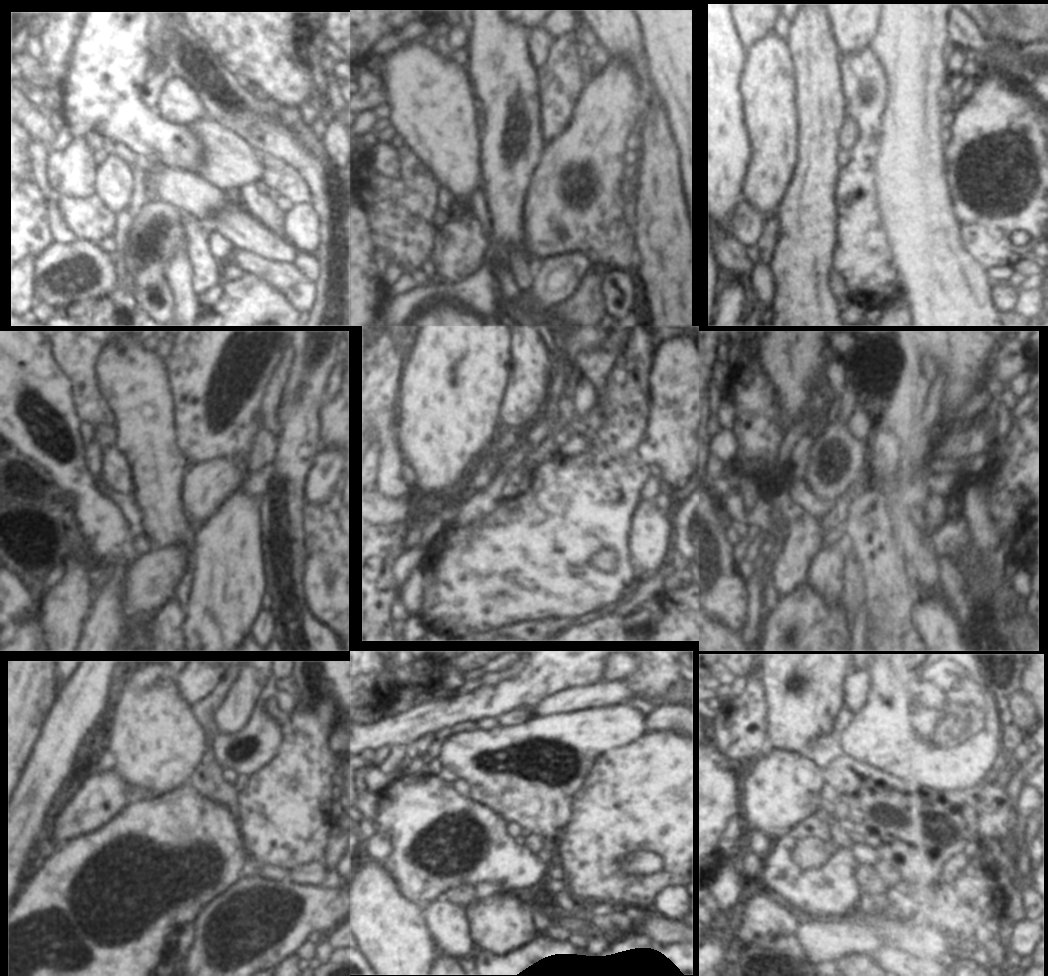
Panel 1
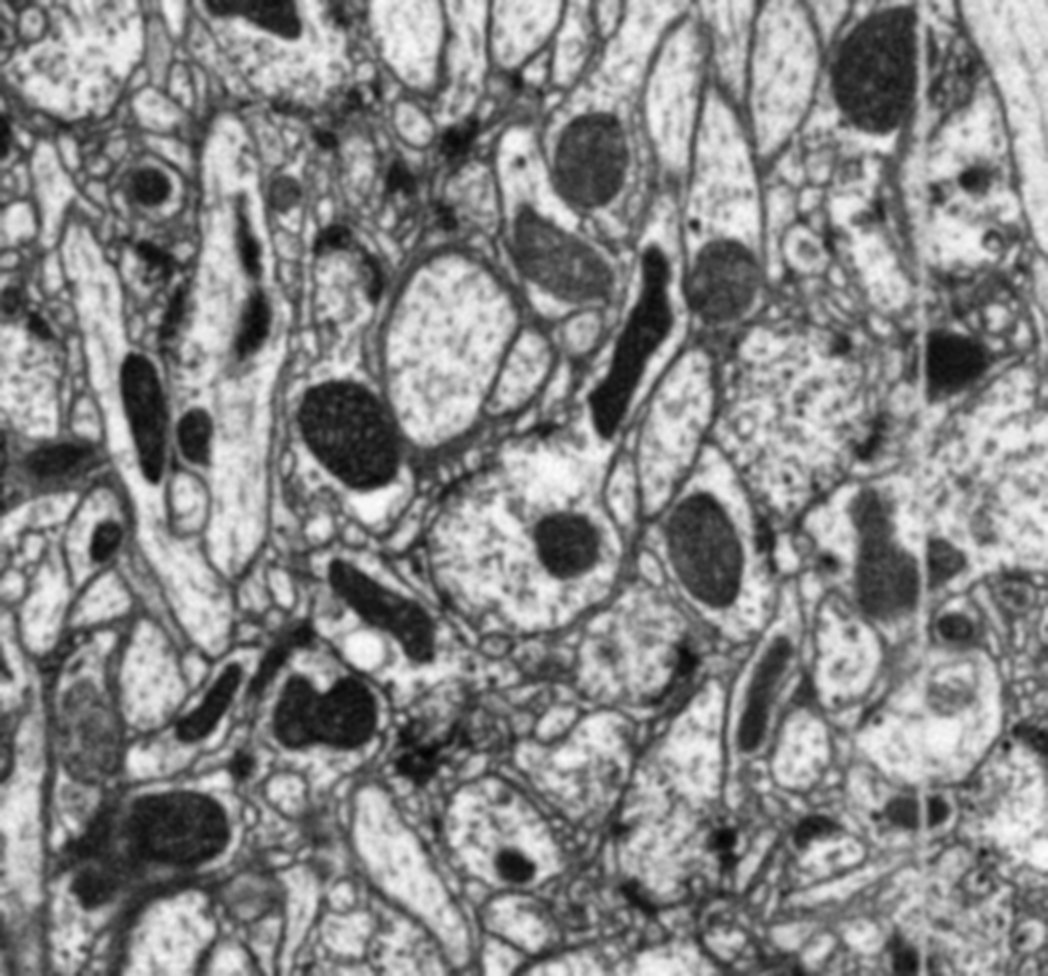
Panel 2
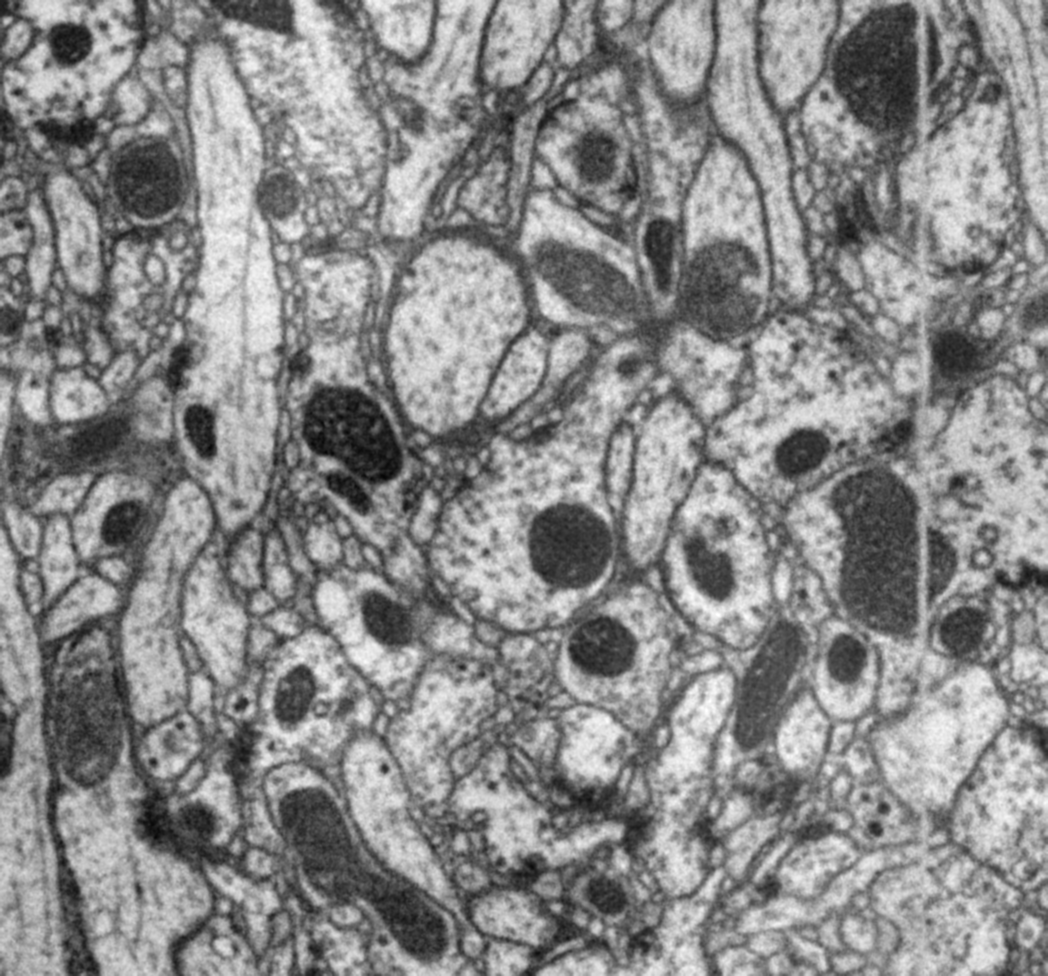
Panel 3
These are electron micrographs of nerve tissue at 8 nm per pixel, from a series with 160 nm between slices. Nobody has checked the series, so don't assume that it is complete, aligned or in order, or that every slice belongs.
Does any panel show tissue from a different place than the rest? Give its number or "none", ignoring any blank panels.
none

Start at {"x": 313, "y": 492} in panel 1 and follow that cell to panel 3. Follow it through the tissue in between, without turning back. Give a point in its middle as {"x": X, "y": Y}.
{"x": 324, "y": 547}

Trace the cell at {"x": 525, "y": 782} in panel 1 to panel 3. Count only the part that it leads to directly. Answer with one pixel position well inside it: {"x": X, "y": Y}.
{"x": 595, "y": 746}

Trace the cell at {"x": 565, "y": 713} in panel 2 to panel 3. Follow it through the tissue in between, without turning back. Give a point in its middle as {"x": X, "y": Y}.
{"x": 539, "y": 739}

